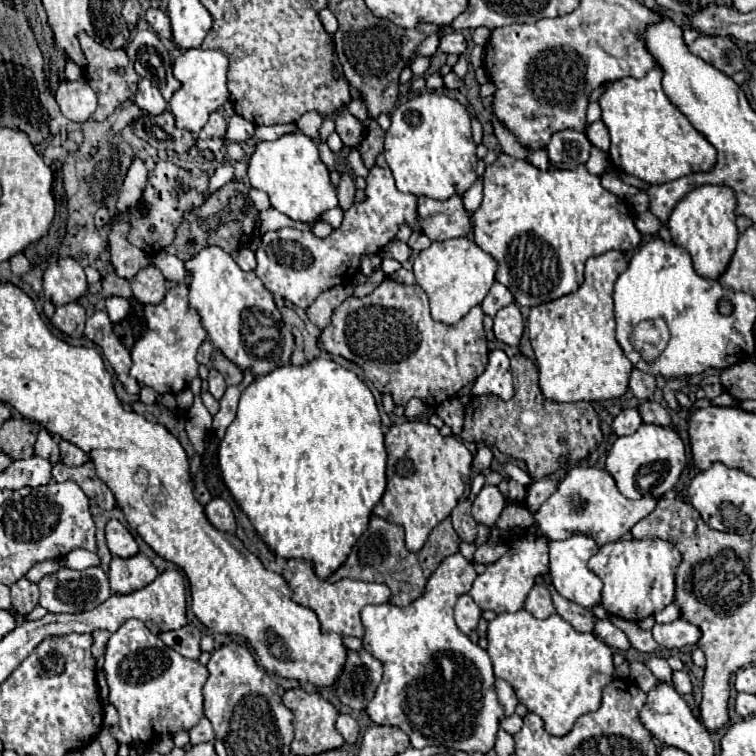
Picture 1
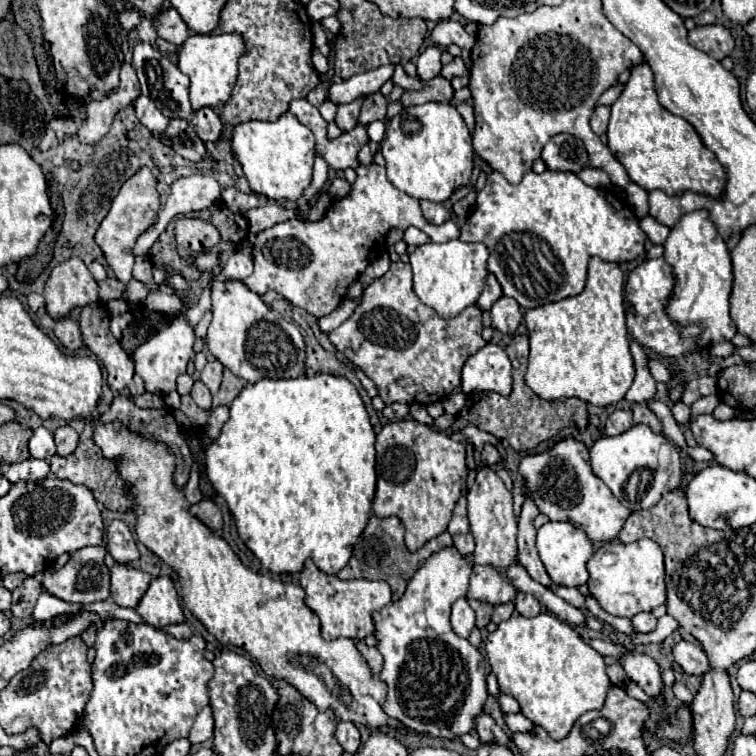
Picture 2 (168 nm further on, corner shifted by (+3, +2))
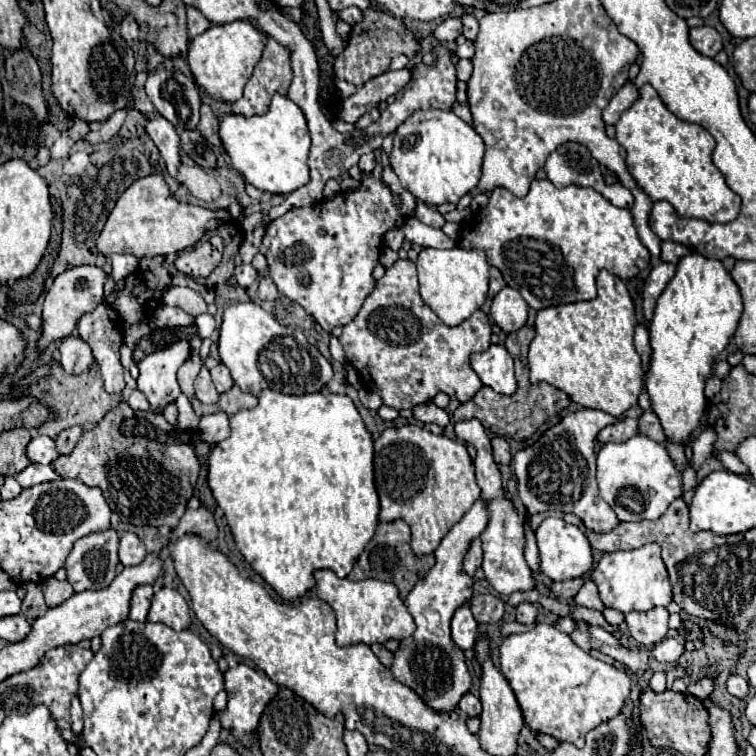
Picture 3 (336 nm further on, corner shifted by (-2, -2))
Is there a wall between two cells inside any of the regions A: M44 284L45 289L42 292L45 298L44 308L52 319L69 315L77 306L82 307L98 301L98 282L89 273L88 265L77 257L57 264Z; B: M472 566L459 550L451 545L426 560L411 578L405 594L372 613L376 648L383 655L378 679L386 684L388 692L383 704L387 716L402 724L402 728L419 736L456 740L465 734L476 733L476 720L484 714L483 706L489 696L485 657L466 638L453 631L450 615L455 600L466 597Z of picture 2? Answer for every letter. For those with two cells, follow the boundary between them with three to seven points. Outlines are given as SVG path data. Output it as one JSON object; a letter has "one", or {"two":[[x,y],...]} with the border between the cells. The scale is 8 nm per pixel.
{"A":"one","B":"one"}

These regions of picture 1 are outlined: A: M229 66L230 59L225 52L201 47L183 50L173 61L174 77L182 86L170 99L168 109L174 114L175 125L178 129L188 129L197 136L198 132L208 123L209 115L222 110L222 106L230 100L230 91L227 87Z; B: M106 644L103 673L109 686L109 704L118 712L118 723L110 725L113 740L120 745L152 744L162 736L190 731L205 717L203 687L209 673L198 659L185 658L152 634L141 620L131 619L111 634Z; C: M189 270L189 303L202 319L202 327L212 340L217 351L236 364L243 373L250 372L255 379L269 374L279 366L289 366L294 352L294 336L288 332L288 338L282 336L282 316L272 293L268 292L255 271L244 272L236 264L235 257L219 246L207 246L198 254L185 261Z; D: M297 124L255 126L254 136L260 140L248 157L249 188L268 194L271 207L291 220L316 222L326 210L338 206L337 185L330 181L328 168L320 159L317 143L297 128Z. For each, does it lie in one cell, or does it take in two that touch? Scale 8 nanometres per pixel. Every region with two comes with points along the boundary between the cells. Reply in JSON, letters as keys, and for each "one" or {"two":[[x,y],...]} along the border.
{"A":"one","B":"one","C":"one","D":{"two":[[298,129],[284,133],[270,141],[260,141]]}}

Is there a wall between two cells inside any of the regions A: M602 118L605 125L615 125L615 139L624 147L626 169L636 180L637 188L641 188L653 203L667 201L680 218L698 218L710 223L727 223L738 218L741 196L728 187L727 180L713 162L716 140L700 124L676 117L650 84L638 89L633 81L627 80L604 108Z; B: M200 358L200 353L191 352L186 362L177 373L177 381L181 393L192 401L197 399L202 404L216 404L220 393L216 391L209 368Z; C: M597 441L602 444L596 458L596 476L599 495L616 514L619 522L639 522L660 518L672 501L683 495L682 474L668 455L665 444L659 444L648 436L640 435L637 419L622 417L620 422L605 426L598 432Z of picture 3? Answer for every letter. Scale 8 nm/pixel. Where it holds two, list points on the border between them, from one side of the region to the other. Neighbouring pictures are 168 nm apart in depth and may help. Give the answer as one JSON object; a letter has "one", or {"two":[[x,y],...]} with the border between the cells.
{"A":{"two":[[639,89],[639,95],[619,116],[615,125]]},"B":{"two":[[204,364],[193,379],[192,384],[195,398]]},"C":{"two":[[639,433],[621,442],[609,442],[602,445]]}}

